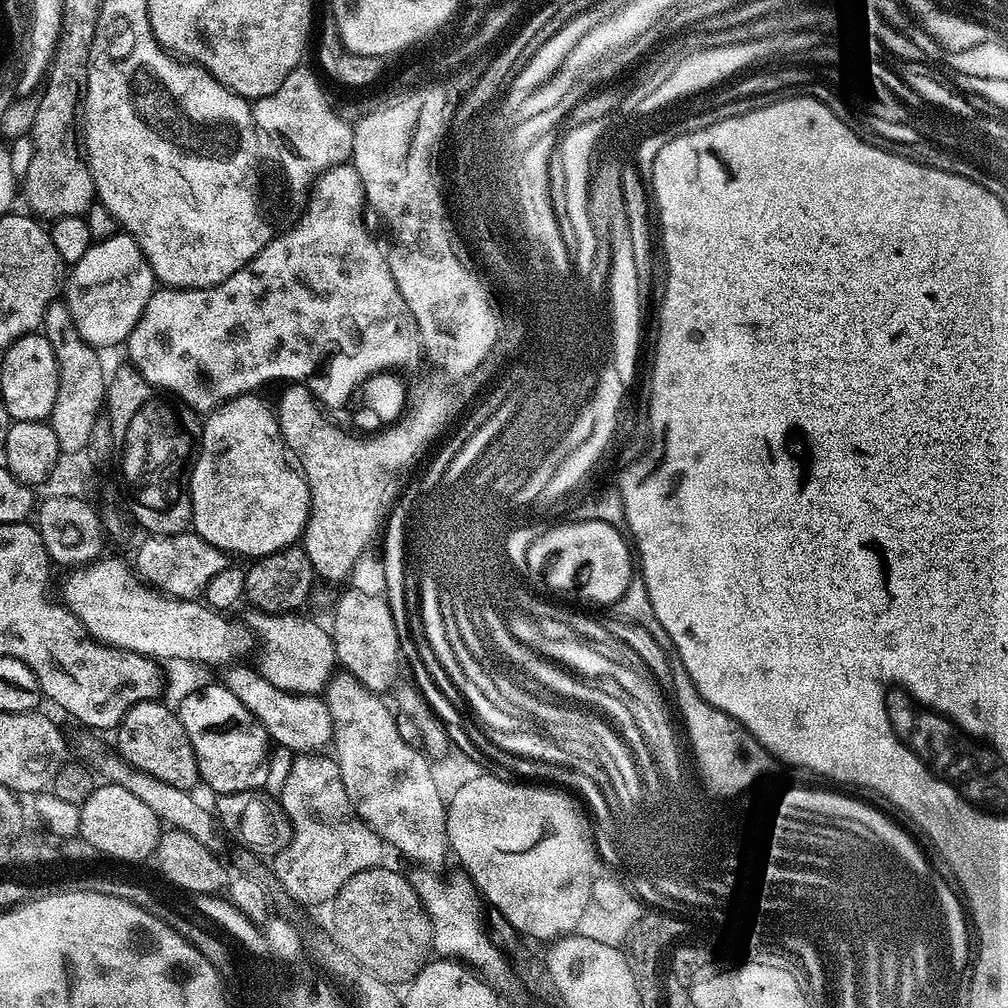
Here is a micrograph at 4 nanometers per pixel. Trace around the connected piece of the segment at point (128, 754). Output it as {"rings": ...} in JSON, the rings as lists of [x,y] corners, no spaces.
{"rings":[[[154,699],[135,704],[120,719],[114,729],[115,751],[131,768],[144,771],[162,782],[169,783],[170,786],[176,786],[178,790],[191,793],[195,784],[201,783],[201,779],[194,750],[190,746],[190,738],[186,738],[186,730],[179,715],[160,703],[159,699]]]}

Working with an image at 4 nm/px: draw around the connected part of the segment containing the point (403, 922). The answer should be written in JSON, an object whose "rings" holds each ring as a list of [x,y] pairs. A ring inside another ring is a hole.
{"rings":[[[384,867],[362,870],[350,877],[342,886],[342,890],[338,890],[336,897],[330,901],[330,909],[332,908],[330,935],[338,947],[346,950],[346,954],[350,954],[350,958],[354,958],[366,970],[370,970],[370,974],[382,978],[393,986],[404,986],[424,969],[425,964],[429,963],[432,924],[422,909],[413,883],[410,880],[408,882],[394,869]]]}

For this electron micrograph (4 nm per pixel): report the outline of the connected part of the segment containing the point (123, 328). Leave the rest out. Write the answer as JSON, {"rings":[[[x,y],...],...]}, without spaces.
{"rings":[[[125,232],[95,241],[86,254],[71,265],[62,288],[62,302],[74,318],[83,340],[100,350],[125,343],[156,289],[152,268],[144,260],[136,240]]]}

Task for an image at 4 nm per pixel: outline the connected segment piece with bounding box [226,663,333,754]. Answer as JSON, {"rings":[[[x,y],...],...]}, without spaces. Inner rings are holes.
{"rings":[[[235,664],[227,669],[226,687],[234,694],[234,698],[238,698],[238,702],[242,702],[242,706],[246,706],[246,710],[250,710],[250,714],[256,716],[256,721],[268,731],[269,737],[277,745],[288,747],[293,754],[303,754],[319,753],[333,743],[331,716],[319,695],[278,690],[278,686],[266,682],[266,678],[262,678],[255,667]]]}

